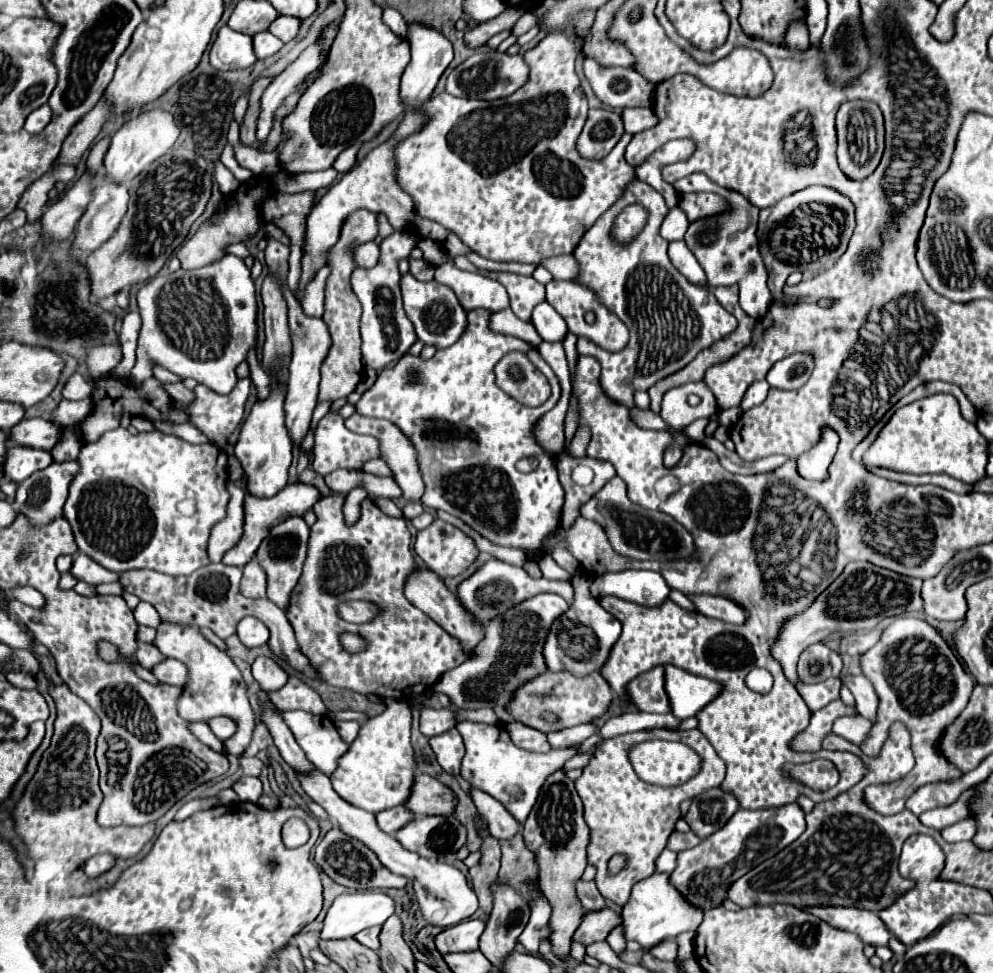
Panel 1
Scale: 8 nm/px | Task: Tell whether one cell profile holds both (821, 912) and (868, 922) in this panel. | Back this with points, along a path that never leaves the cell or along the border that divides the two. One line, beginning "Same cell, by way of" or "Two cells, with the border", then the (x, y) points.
Same cell, by way of (845, 914)

